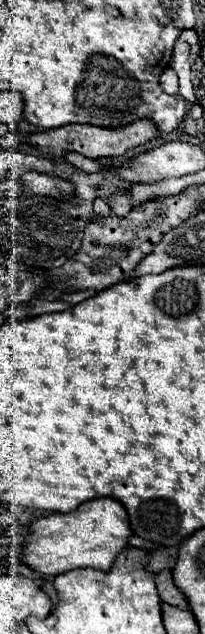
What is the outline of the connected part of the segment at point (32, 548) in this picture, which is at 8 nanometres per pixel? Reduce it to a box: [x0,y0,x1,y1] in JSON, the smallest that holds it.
[22,498,132,574]

